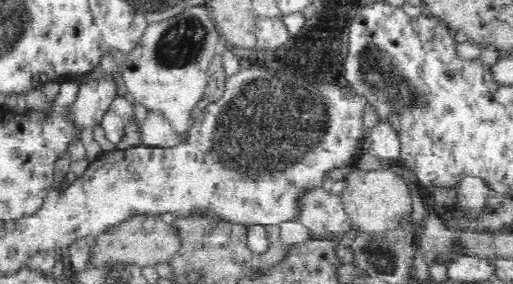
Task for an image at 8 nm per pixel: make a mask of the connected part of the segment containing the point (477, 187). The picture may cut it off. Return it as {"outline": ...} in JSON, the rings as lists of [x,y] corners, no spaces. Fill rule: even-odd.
{"outline":[[[466,175],[458,187],[458,201],[448,210],[457,214],[479,215],[487,203],[490,190],[487,182],[479,176]]]}

